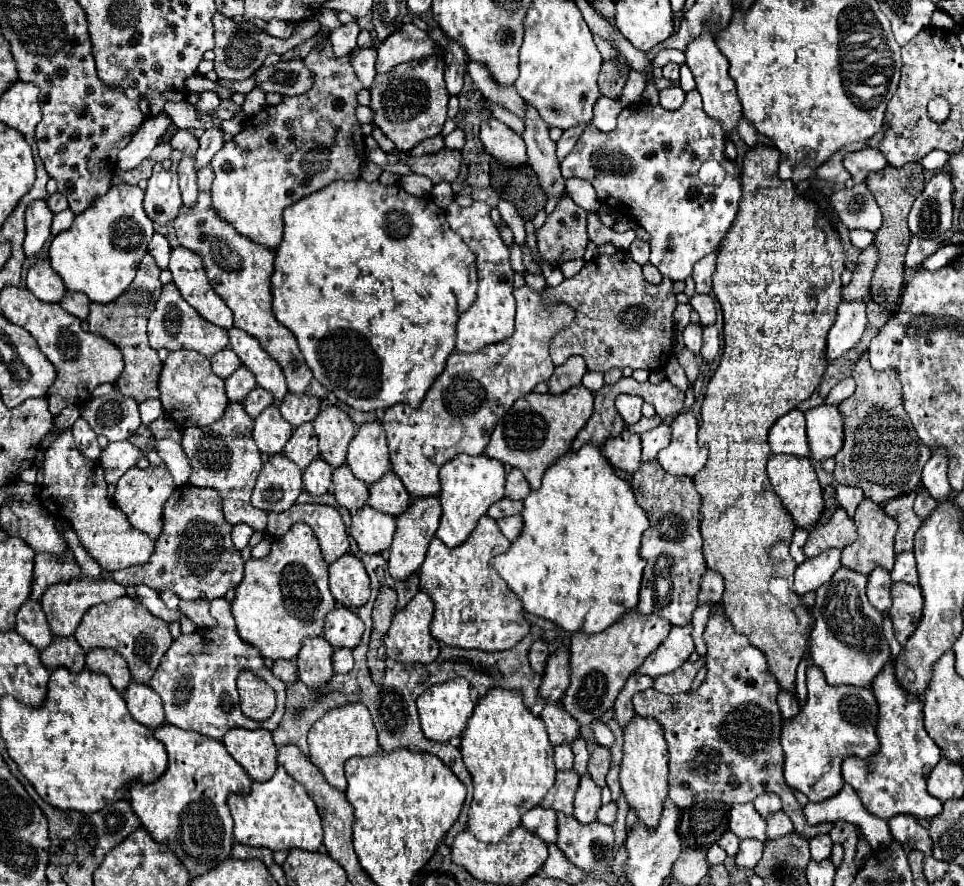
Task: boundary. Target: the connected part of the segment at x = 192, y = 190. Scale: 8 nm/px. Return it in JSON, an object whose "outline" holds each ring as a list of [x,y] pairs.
{"outline":[[[184,157],[180,161],[178,177],[180,177],[180,191],[182,191],[182,203],[184,203],[184,207],[194,207],[196,205],[196,197],[198,197],[194,159]]]}

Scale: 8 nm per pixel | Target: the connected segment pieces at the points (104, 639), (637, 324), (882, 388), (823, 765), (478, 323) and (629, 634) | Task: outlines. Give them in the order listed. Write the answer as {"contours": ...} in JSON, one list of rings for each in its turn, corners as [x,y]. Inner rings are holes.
{"contours":[[[[120,597],[110,603],[98,603],[90,607],[80,623],[80,627],[74,633],[76,641],[84,651],[90,649],[114,649],[118,651],[132,673],[132,679],[138,683],[146,683],[152,679],[156,667],[160,665],[160,659],[172,645],[172,635],[168,631],[168,623],[154,617],[140,601],[130,597]]],[[[620,249],[614,255],[598,255],[592,261],[586,261],[574,277],[564,279],[558,287],[546,287],[542,299],[546,307],[566,303],[576,313],[574,321],[554,333],[550,341],[554,365],[562,365],[568,357],[580,355],[590,371],[606,373],[614,367],[654,371],[662,369],[672,357],[672,313],[678,305],[672,279],[662,277],[658,285],[646,283],[642,267],[628,251]]],[[[866,355],[854,365],[852,377],[856,381],[856,393],[840,403],[844,415],[844,447],[838,451],[834,479],[842,485],[854,485],[864,491],[868,499],[878,505],[920,489],[922,469],[932,451],[916,437],[906,411],[902,411],[902,397],[898,377],[894,371],[874,371]]],[[[814,665],[806,671],[806,683],[808,703],[790,723],[782,725],[784,777],[792,789],[798,789],[810,801],[824,801],[842,789],[840,765],[846,757],[866,759],[878,751],[878,701],[872,689],[828,685],[820,667]]],[[[474,201],[470,207],[460,207],[458,203],[452,203],[448,207],[448,223],[476,255],[476,267],[478,267],[478,277],[480,277],[478,297],[474,305],[466,313],[460,315],[458,333],[456,333],[456,351],[476,353],[484,349],[486,345],[494,345],[494,343],[508,339],[514,333],[516,303],[512,295],[514,271],[508,261],[510,251],[500,239],[500,233],[490,219],[490,207],[486,203]]],[[[632,611],[624,615],[614,627],[608,627],[602,633],[586,635],[578,631],[570,639],[570,685],[560,699],[560,705],[566,713],[570,713],[580,725],[590,725],[592,721],[600,719],[610,707],[618,693],[622,691],[630,673],[634,673],[644,659],[666,639],[670,631],[670,623],[658,615],[642,617]]]]}

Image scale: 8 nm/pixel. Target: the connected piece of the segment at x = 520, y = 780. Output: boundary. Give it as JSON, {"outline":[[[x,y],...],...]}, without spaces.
{"outline":[[[490,689],[486,697],[482,697],[468,721],[466,731],[462,733],[462,745],[460,745],[464,765],[472,775],[474,783],[474,801],[468,815],[468,831],[484,841],[484,843],[498,843],[512,829],[520,825],[520,819],[526,811],[538,807],[546,793],[554,785],[554,747],[548,741],[546,727],[540,721],[540,717],[534,717],[522,703],[522,695],[516,691],[506,689]]]}

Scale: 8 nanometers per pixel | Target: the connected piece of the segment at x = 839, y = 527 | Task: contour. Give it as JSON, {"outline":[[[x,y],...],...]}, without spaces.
{"outline":[[[838,507],[826,525],[818,525],[810,531],[804,553],[806,557],[816,557],[826,549],[844,549],[848,543],[854,543],[856,537],[854,521],[846,515],[846,511],[842,511],[842,507]]]}

